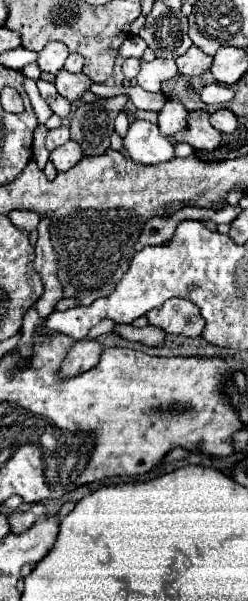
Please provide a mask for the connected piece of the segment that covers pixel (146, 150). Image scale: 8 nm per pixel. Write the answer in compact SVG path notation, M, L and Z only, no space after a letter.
M141 119L131 123L123 139L123 149L133 161L145 165L157 165L173 159L173 143L159 133L157 125Z

